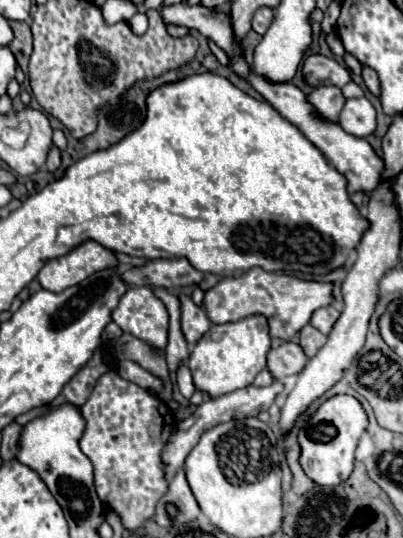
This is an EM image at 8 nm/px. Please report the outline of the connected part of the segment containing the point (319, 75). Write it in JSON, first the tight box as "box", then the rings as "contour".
{"box":[304,55,352,87],"contour":[[[310,55],[304,61],[304,77],[306,83],[310,85],[320,85],[320,83],[332,83],[336,87],[344,87],[346,83],[352,81],[352,73],[346,65],[338,63],[336,59],[328,59],[324,55]]]}

